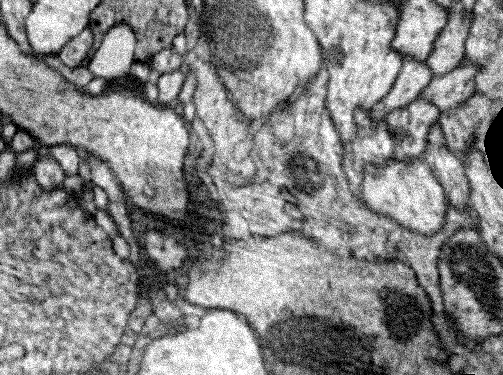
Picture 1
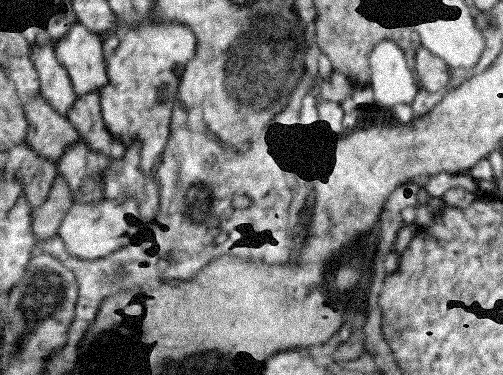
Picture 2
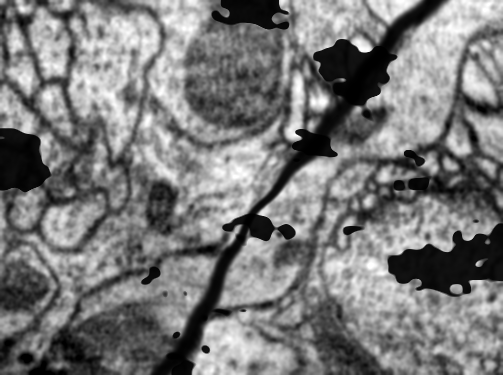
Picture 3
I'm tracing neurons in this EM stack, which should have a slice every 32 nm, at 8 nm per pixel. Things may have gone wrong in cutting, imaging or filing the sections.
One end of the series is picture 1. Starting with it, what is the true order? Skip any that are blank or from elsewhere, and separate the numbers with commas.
1, 2, 3

